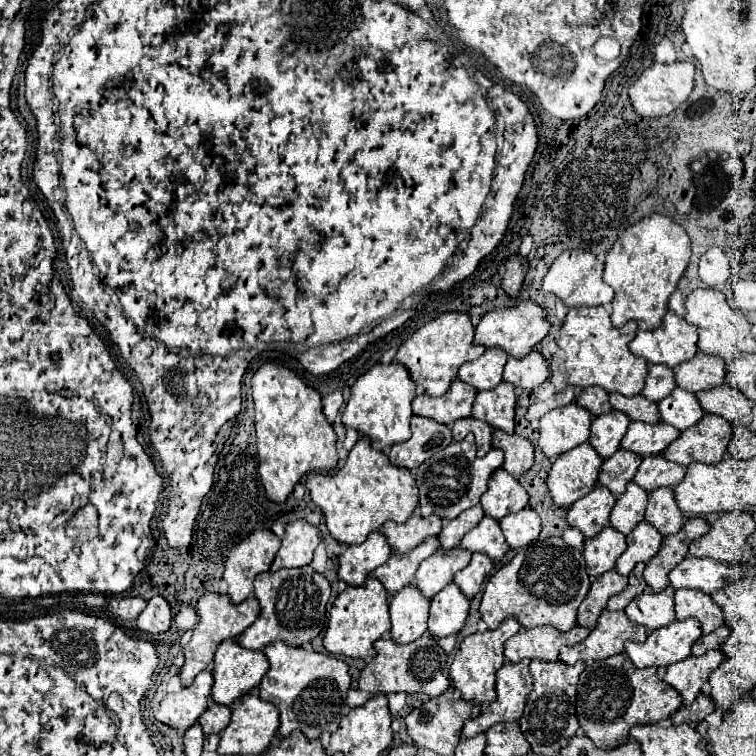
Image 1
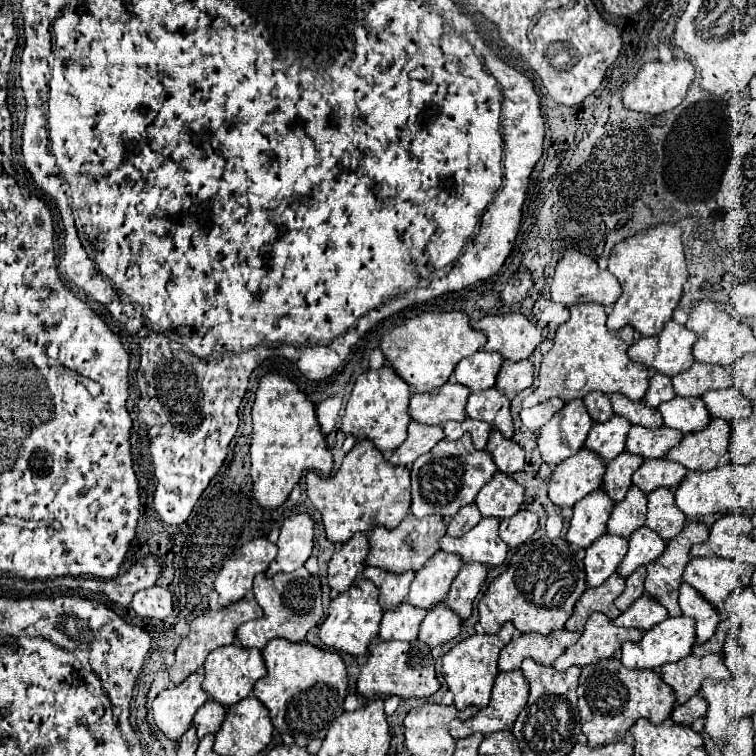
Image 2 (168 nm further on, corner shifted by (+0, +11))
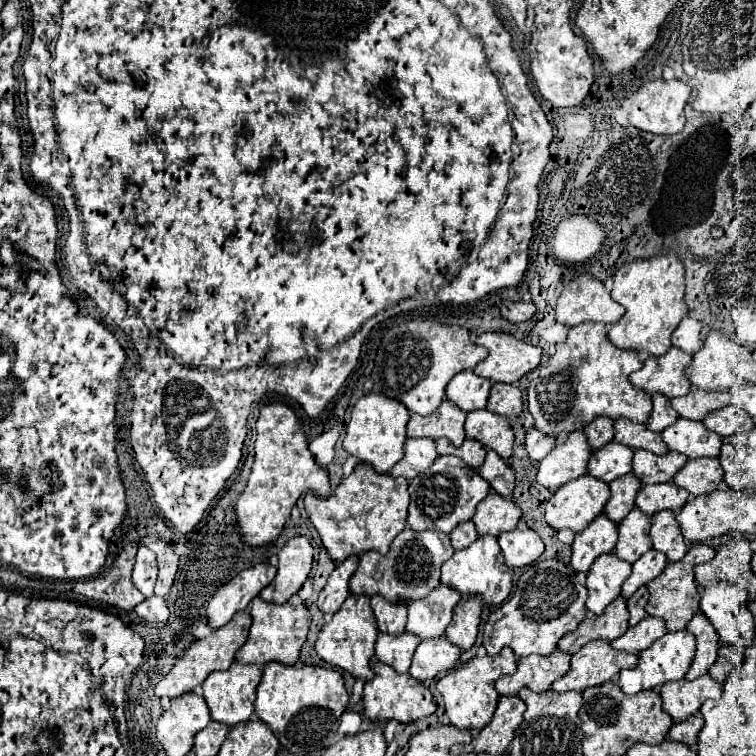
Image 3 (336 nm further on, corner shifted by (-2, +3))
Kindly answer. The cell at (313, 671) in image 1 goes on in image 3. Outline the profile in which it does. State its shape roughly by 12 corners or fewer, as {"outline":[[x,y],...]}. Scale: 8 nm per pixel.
{"outline":[[264,667],[256,717],[290,753],[340,739],[344,677]]}

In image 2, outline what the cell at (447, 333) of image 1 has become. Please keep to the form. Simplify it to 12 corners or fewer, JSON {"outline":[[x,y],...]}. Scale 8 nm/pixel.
{"outline":[[462,311],[422,313],[380,351],[412,393],[430,393],[482,349]]}

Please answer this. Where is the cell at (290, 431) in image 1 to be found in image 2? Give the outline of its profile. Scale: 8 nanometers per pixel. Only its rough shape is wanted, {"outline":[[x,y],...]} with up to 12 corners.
{"outline":[[266,373],[252,405],[252,495],[280,507],[332,471],[314,405]]}

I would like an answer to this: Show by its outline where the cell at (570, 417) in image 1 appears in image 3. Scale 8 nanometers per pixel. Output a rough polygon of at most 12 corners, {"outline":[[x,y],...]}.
{"outline":[[568,433],[538,465],[538,481],[556,491],[586,473],[592,449]]}

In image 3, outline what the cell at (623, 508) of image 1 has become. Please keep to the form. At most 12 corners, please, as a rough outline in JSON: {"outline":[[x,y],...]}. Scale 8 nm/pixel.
{"outline":[[634,507],[618,525],[614,553],[634,563],[652,547],[650,517]]}

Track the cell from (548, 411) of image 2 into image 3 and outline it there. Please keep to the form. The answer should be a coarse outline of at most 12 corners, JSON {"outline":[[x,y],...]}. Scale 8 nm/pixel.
{"outline":[[540,429],[526,431],[526,451],[536,463],[556,445]]}

